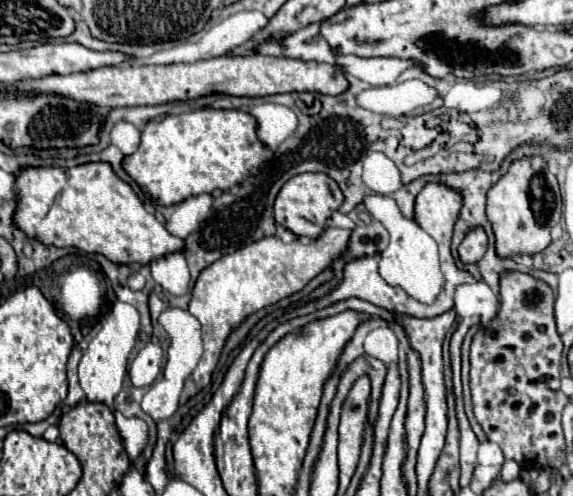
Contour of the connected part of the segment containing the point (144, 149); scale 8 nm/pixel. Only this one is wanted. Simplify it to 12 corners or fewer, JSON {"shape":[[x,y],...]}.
{"shape":[[238,109],[142,127],[122,167],[158,205],[228,191],[272,153]]}

